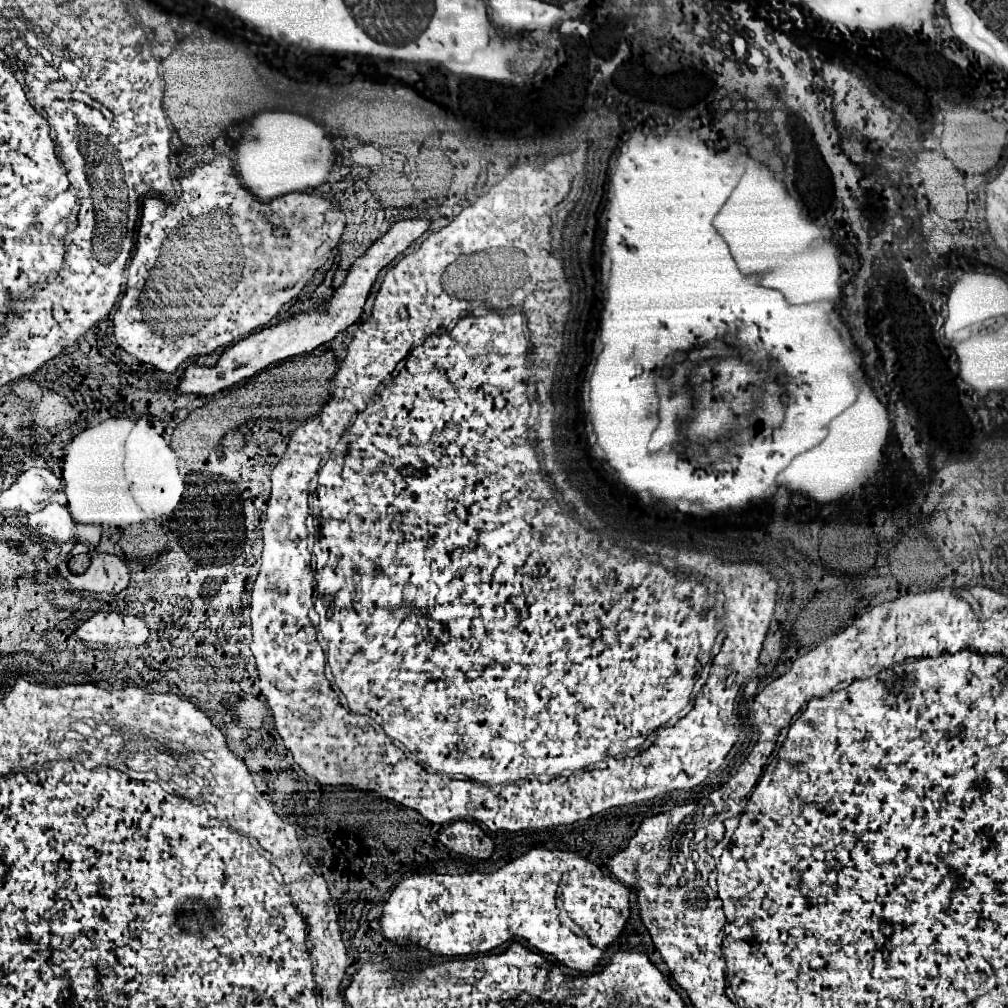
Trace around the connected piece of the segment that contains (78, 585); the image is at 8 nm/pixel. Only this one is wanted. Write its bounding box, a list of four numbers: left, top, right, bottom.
[59,551,129,595]

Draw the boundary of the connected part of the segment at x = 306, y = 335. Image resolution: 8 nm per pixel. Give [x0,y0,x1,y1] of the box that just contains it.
[179,217,431,395]

